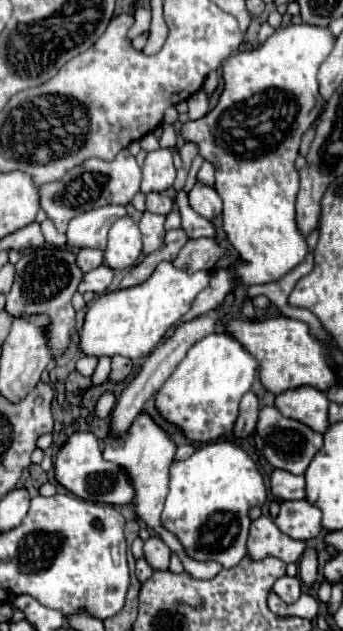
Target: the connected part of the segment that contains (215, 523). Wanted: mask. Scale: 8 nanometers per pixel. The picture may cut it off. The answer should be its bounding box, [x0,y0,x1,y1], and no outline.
[161,441,267,569]

